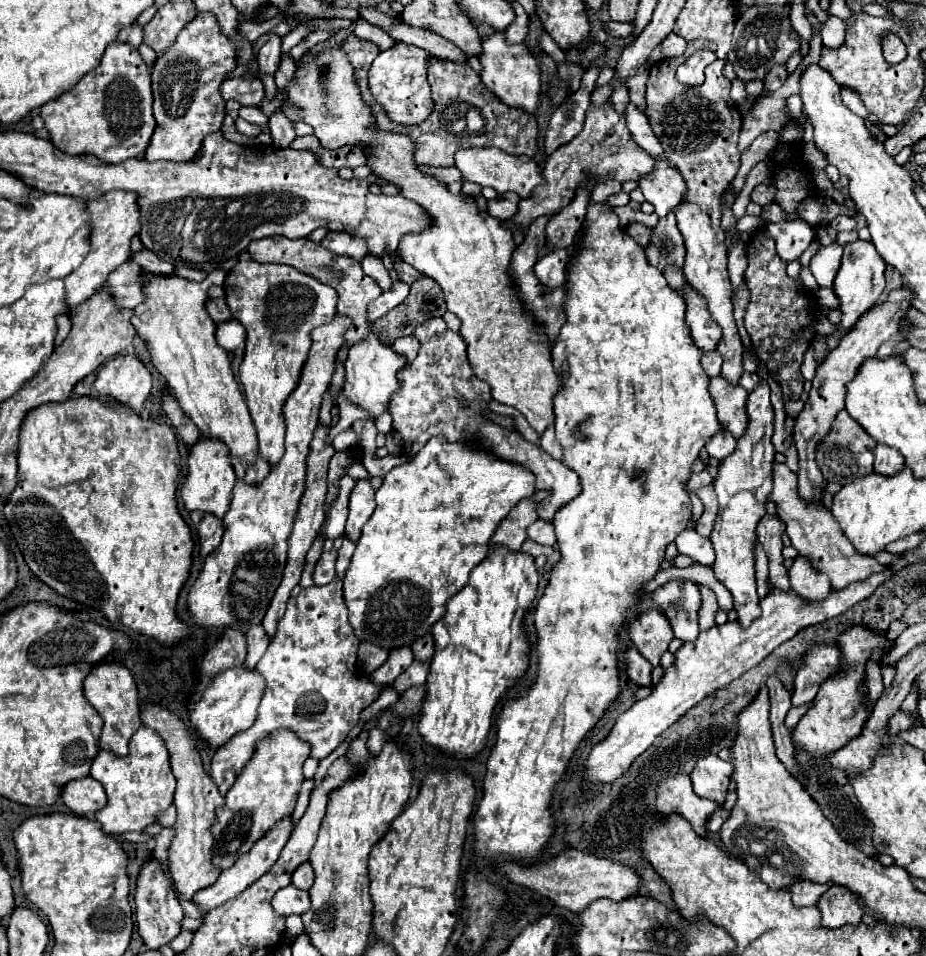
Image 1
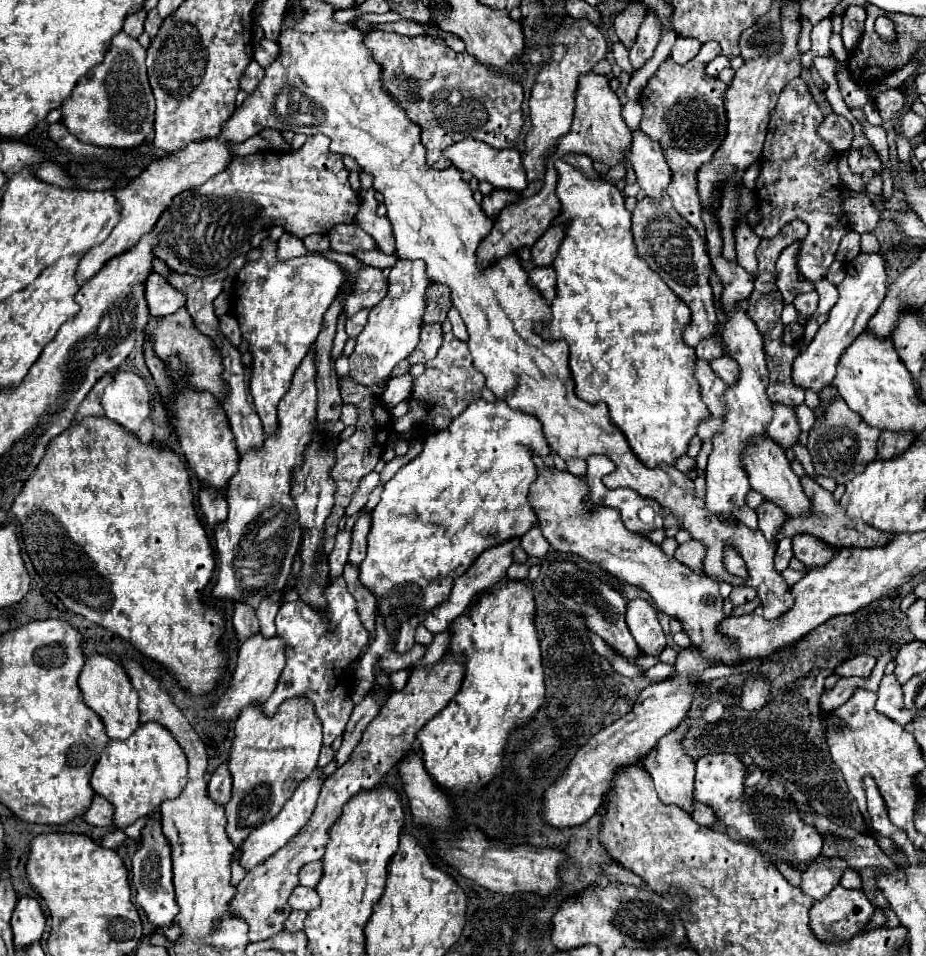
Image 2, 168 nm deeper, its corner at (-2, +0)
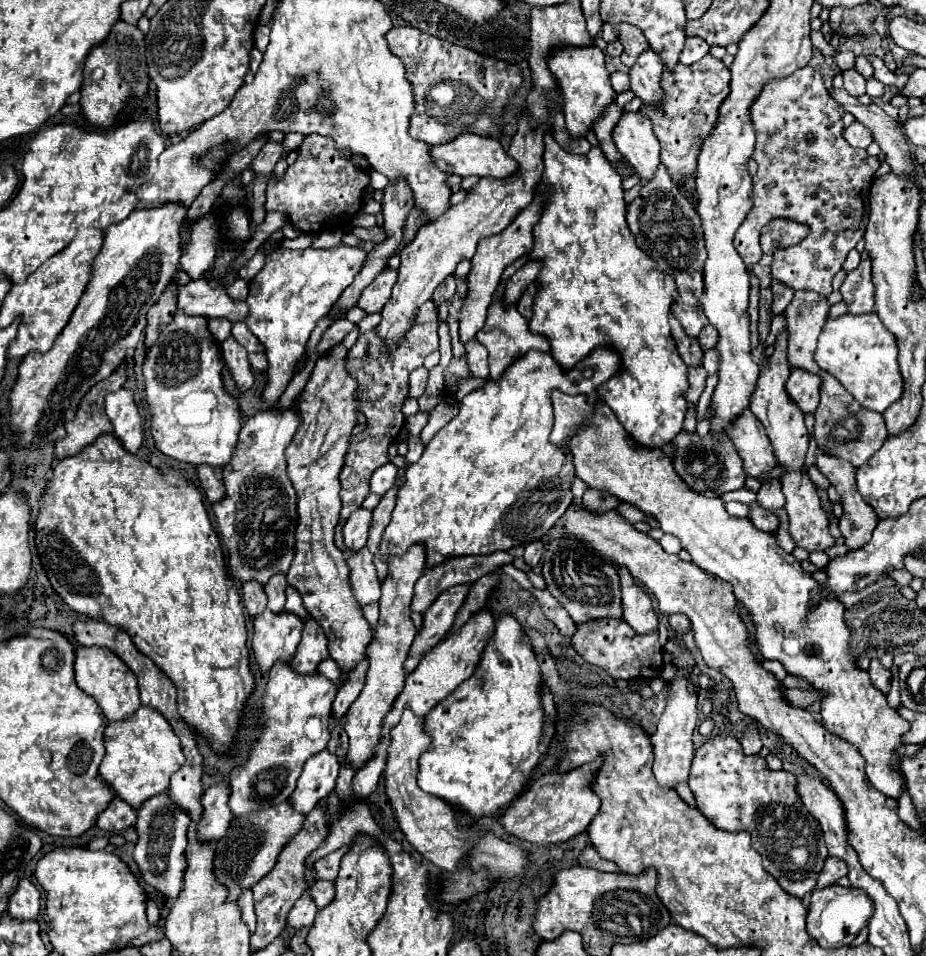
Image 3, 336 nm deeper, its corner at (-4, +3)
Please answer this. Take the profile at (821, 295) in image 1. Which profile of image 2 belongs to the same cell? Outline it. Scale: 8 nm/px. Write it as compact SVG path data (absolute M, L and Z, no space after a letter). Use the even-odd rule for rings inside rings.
M791 244L785 248L777 260L777 290L783 296L783 304L791 304L797 294L811 292L814 290L814 284L808 280L799 281L799 276L795 274L795 262L797 262L797 246Z

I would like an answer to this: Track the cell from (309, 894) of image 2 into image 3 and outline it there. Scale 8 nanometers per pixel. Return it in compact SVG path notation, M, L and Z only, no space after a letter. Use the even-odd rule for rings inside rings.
M315 879L311 885L309 885L309 893L311 893L311 899L315 901L315 905L321 909L325 905L331 903L333 899L333 883L331 881L323 881L323 879Z

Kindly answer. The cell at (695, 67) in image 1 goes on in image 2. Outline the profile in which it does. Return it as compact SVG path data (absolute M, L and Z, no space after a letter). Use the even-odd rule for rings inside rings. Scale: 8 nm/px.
M719 54L719 56L707 64L705 73L708 76L716 77L718 73L721 72L723 68L727 68L727 66L729 66L729 58L723 56L723 54Z

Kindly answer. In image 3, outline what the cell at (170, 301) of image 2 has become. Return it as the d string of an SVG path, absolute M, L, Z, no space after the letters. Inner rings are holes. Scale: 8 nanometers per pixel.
M207 279L189 281L187 285L179 285L179 309L187 315L201 315L201 317L225 317L229 321L243 321L247 317L247 305L241 301L233 301L223 287L211 289Z

